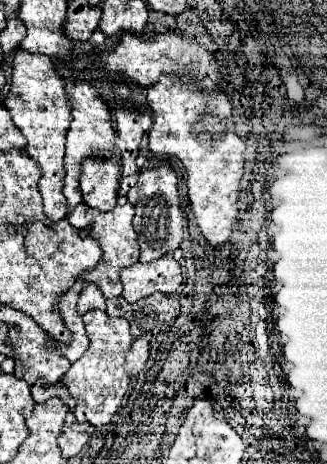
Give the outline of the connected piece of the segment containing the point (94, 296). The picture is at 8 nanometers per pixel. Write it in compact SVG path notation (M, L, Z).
M84 283L84 289L82 289L82 295L80 295L80 301L78 301L78 311L80 315L84 315L86 311L90 309L106 309L106 299L100 295L100 289L92 283Z

